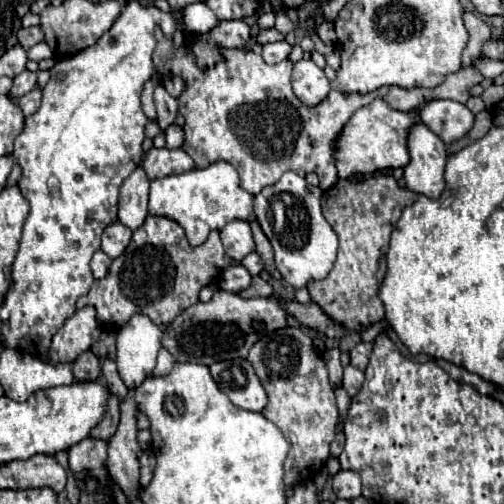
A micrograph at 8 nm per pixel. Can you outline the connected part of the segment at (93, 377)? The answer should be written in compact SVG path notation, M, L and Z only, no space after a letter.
M85 351L75 359L73 373L79 381L97 381L101 375L101 361L91 351Z

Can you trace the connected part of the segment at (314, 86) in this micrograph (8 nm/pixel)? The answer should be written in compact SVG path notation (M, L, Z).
M301 59L299 63L293 65L291 85L293 85L293 93L299 97L299 101L309 107L321 103L331 89L329 79L325 77L325 71L321 67L317 67L311 59L309 61Z

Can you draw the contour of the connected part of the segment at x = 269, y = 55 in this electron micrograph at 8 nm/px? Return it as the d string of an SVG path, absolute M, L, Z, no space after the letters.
M279 41L279 43L265 43L261 55L263 55L265 63L275 65L275 63L281 63L283 59L287 59L289 51L291 51L291 45L287 41Z

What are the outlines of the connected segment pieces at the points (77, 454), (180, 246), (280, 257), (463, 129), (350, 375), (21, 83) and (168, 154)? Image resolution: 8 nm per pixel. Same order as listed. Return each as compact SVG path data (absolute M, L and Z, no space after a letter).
M85 437L85 441L79 441L69 449L69 467L77 473L81 479L85 471L89 471L93 477L99 479L101 489L105 493L111 493L105 485L107 471L105 471L105 459L107 459L107 443L101 439Z
M147 215L145 223L133 231L133 239L123 255L113 259L109 273L91 285L85 297L77 299L77 309L93 305L97 309L97 321L103 331L119 331L129 317L141 313L155 325L169 325L189 305L199 301L199 291L217 279L229 265L219 233L213 231L199 247L187 243L185 231L179 223Z
M287 171L275 185L265 187L259 195L255 195L255 215L257 221L263 229L263 233L267 235L267 239L273 245L275 251L275 265L279 269L279 273L283 275L283 279L293 285L295 289L305 287L311 279L323 279L327 277L327 273L333 267L335 255L337 255L337 235L333 233L333 229L329 227L329 223L325 221L325 217L321 215L321 189L313 187L305 181L305 177Z
M429 101L421 113L419 113L421 123L425 123L445 145L461 139L471 127L475 115L461 103L457 101Z
M347 365L343 369L343 389L349 393L349 397L355 397L359 393L361 385L363 385L363 373L357 367Z
M25 69L23 73L19 73L19 75L13 79L11 95L13 95L15 99L19 99L19 97L23 97L25 93L29 93L35 85L37 85L37 73L31 73L31 71Z
M153 147L145 153L145 159L143 159L143 169L151 181L167 177L167 175L179 175L193 167L195 167L193 159L183 149L167 149L167 147L155 149Z

